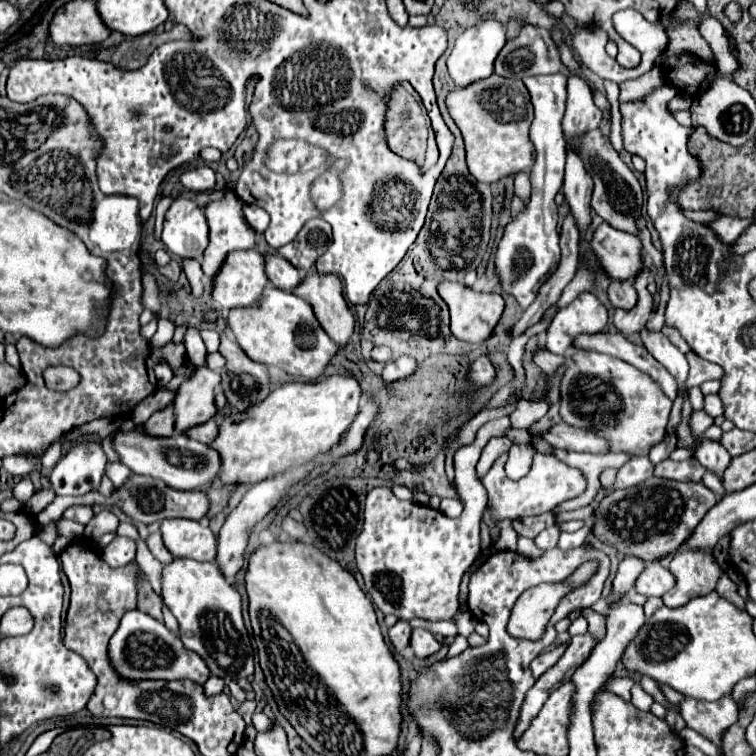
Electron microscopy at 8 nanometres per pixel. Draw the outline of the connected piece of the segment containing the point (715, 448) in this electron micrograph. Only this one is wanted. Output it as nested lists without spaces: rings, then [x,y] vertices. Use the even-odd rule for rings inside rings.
[[[699,439],[699,447],[695,453],[695,459],[707,467],[709,471],[721,475],[725,471],[725,467],[731,461],[731,455],[727,453],[727,449],[721,445],[721,441],[713,441],[713,439]]]

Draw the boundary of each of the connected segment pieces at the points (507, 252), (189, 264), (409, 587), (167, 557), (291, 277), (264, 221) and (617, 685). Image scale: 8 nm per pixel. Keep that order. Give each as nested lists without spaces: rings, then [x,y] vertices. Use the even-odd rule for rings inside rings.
[[[539,75],[535,79],[523,79],[531,93],[535,107],[535,119],[529,129],[529,139],[535,145],[535,165],[531,169],[531,201],[525,211],[505,227],[503,239],[497,249],[495,265],[501,273],[501,283],[511,293],[523,311],[533,301],[539,287],[559,267],[561,247],[557,233],[557,203],[555,195],[563,185],[565,169],[565,141],[561,133],[561,119],[567,105],[567,77],[565,75]]]
[[[184,259],[182,263],[182,269],[187,276],[191,287],[193,287],[193,297],[201,297],[203,291],[205,291],[206,282],[205,275],[201,271],[201,265],[197,259]]]
[[[509,417],[485,423],[477,439],[455,453],[455,479],[465,505],[461,517],[449,519],[437,509],[399,501],[389,487],[375,487],[367,493],[365,523],[357,537],[357,569],[365,579],[367,593],[381,613],[393,613],[403,621],[413,617],[425,621],[449,621],[459,609],[459,583],[479,555],[479,525],[487,505],[487,491],[481,485],[475,465],[487,441],[511,429]]]
[[[157,531],[157,533],[153,533],[145,543],[147,543],[149,551],[155,555],[155,559],[159,559],[159,561],[161,561],[161,565],[171,563],[173,555],[165,549],[165,545],[163,545],[163,541],[161,541],[161,533],[159,533],[159,531]]]
[[[265,253],[263,257],[265,257],[265,273],[271,285],[283,291],[291,291],[293,287],[299,285],[301,275],[295,267],[291,267],[291,263],[287,263],[287,259],[283,259],[281,255],[269,255],[269,253]]]
[[[243,205],[243,215],[245,215],[245,219],[247,219],[247,223],[257,231],[257,233],[263,233],[265,229],[267,229],[267,225],[269,225],[269,215],[261,209],[261,207],[257,207],[257,205]]]
[[[613,676],[610,678],[606,683],[606,687],[608,691],[615,693],[616,695],[620,696],[626,702],[631,700],[631,688],[634,685],[634,680],[630,676]]]

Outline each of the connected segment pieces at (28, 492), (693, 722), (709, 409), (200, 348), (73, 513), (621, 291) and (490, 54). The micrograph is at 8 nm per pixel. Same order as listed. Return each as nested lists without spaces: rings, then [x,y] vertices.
[[[23,477],[13,488],[13,497],[21,504],[25,504],[35,493],[34,485],[29,477]]]
[[[727,695],[727,699],[719,699],[713,703],[699,701],[699,699],[685,699],[679,707],[687,727],[707,737],[713,745],[719,747],[723,755],[723,749],[721,749],[723,735],[731,727],[731,723],[739,719],[739,709],[731,699],[731,695]]]
[[[705,395],[705,413],[711,417],[723,415],[723,403],[719,401],[719,395]]]
[[[187,329],[183,343],[187,347],[188,358],[195,367],[203,367],[207,363],[208,351],[197,329]]]
[[[69,507],[69,509],[63,513],[65,519],[73,519],[73,521],[77,521],[77,523],[81,523],[81,525],[87,525],[93,515],[95,515],[95,513],[93,513],[91,507]]]
[[[613,283],[609,285],[607,295],[609,295],[609,303],[613,305],[613,309],[631,311],[637,305],[637,291],[633,283]]]
[[[483,19],[483,21],[477,21],[473,27],[465,29],[459,35],[459,39],[455,41],[455,47],[447,59],[449,75],[455,81],[455,85],[465,87],[473,81],[489,77],[493,73],[493,63],[495,63],[499,51],[505,47],[505,43],[507,43],[507,31],[505,31],[503,23],[497,19]]]

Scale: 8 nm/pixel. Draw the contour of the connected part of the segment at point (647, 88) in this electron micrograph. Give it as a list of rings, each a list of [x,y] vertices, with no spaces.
[[[653,67],[649,73],[637,77],[637,79],[631,79],[631,81],[625,81],[621,83],[621,95],[619,99],[621,101],[633,101],[633,99],[641,99],[645,97],[647,93],[651,93],[657,85],[663,83],[663,77],[661,77],[661,71],[659,67]]]

